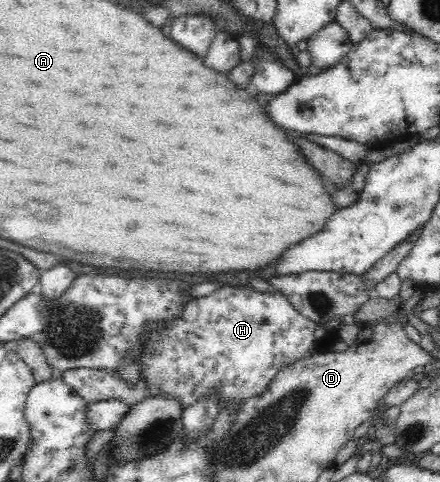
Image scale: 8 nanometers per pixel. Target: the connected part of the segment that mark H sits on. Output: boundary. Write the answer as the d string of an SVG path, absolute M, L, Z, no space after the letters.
M219 288L203 298L190 299L183 304L179 317L167 321L148 321L139 334L139 348L127 352L125 357L137 361L137 380L126 382L114 368L71 368L62 379L79 393L85 404L119 400L129 406L155 397L169 397L179 403L181 410L198 403L201 399L215 397L217 409L233 405L233 410L247 399L261 395L278 372L294 362L310 357L316 350L313 332L317 326L295 311L295 308L279 291L270 294L246 288Z

